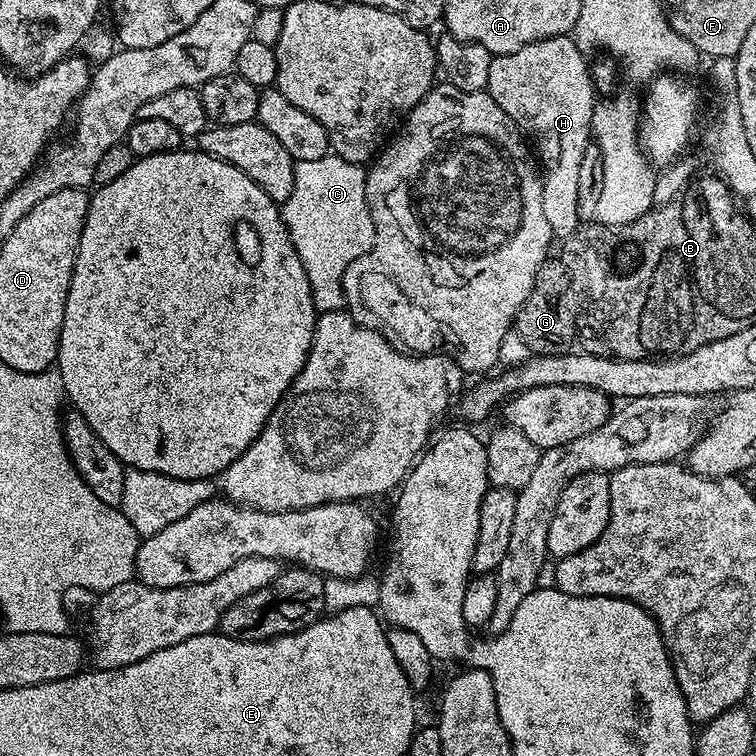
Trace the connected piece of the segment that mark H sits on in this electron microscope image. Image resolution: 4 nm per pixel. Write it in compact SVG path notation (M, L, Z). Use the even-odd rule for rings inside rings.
M567 35L530 42L514 54L493 56L490 62L486 90L519 126L538 157L544 177L542 211L556 238L574 234L582 224L578 214L578 170L590 143L592 111L598 103L590 60L584 56L575 39Z

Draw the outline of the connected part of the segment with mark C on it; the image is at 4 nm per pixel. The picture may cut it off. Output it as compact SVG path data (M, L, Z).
M329 154L314 162L296 161L294 191L282 205L294 250L306 266L317 313L338 312L345 307L342 278L346 268L374 246L376 231L366 198L366 172L354 162Z

